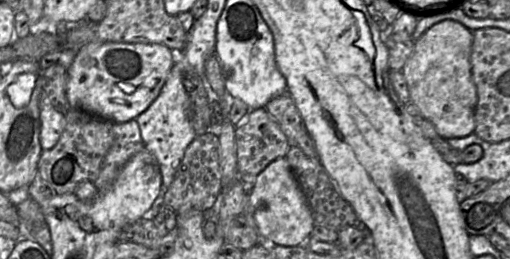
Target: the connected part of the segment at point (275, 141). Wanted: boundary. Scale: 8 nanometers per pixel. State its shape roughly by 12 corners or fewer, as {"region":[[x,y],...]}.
{"region":[[265,108],[236,126],[239,179],[252,186],[288,138]]}

